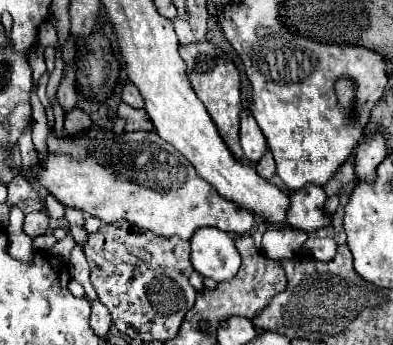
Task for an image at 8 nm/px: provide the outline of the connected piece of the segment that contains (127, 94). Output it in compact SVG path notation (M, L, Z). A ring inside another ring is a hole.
M127 81L127 83L121 87L119 95L121 95L121 99L123 99L127 105L131 105L131 107L135 107L135 109L141 109L141 107L143 107L143 97L139 95L139 91L135 89L135 85L133 85L131 81Z

